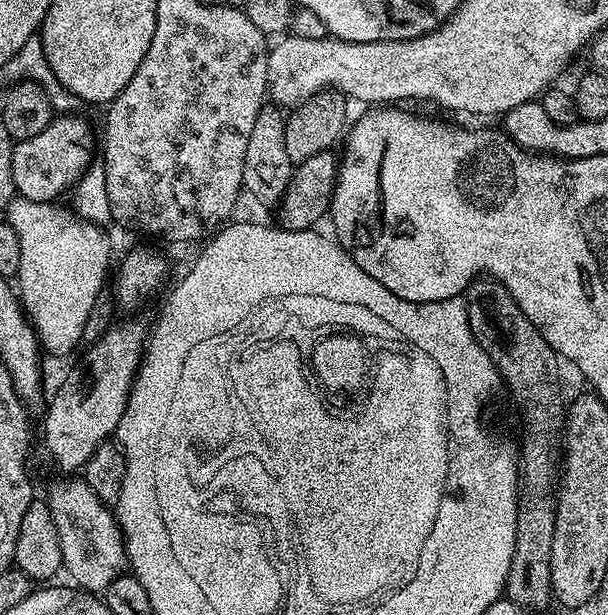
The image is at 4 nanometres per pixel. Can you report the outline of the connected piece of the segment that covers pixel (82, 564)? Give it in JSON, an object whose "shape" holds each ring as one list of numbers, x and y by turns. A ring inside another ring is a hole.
{"shape":[[64,479,46,497,50,515,54,515,54,527,58,531,58,543,64,560,63,568,73,577,81,590,103,591,110,582,126,569,124,534,113,510,104,505,90,491,82,479],[76,480,76,481,72,481]]}

